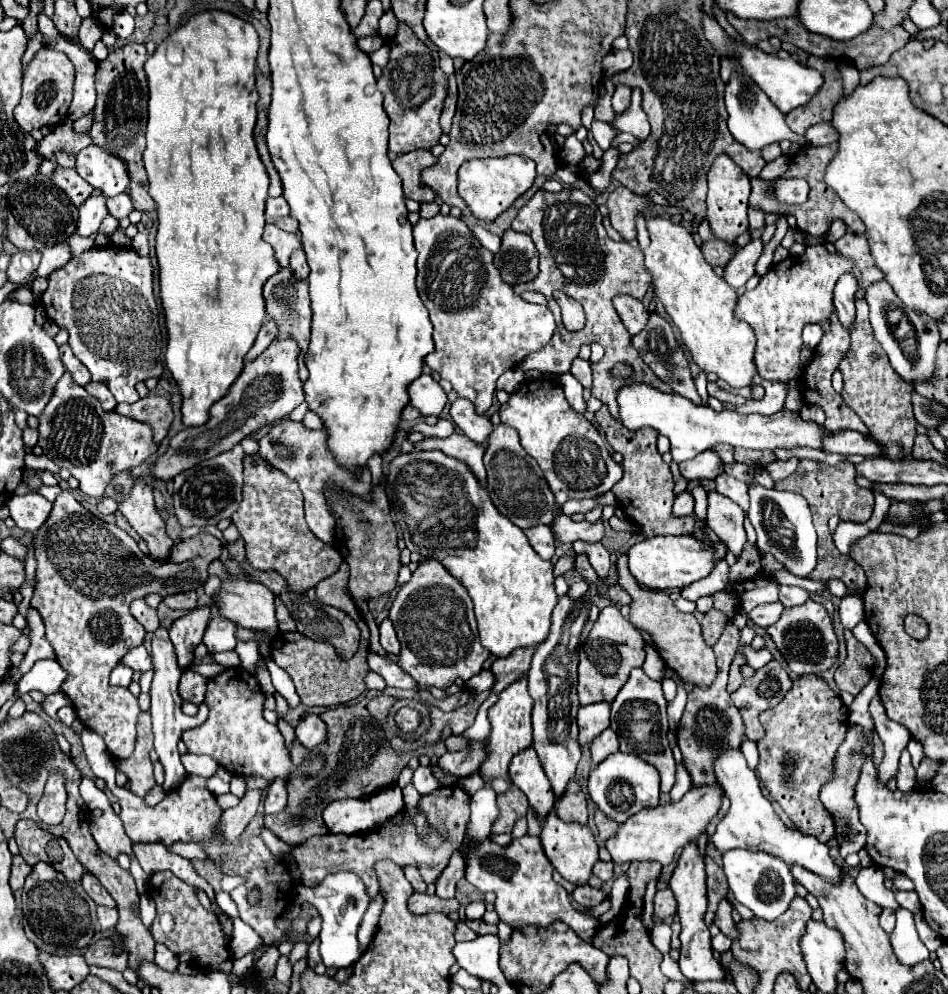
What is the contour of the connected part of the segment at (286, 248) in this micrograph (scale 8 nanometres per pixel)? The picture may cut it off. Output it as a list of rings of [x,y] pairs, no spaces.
[[[267,222],[265,224],[265,234],[263,234],[265,242],[269,242],[275,250],[275,258],[279,260],[279,266],[281,268],[289,268],[289,256],[293,250],[301,248],[301,242],[295,234],[287,234],[279,228],[275,228],[273,222]]]

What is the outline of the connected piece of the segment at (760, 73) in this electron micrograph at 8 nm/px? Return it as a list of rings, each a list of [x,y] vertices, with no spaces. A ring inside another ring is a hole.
[[[737,44],[737,48],[739,48],[739,52],[735,52],[735,56],[731,56],[729,60],[721,60],[721,78],[723,78],[723,82],[729,80],[733,70],[747,72],[751,76],[751,80],[755,80],[759,84],[759,88],[769,96],[769,100],[783,114],[787,114],[787,112],[791,112],[799,106],[805,106],[819,92],[819,88],[823,86],[823,76],[817,70],[799,64],[795,58],[781,60],[781,58],[777,58],[773,54],[765,54],[757,48],[751,50],[743,44]]]

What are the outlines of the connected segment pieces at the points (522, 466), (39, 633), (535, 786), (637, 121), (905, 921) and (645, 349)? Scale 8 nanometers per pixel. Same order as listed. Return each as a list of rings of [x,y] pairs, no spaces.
[[[497,424],[489,436],[487,450],[483,456],[487,468],[487,492],[497,510],[507,516],[519,528],[531,528],[535,524],[549,524],[555,514],[555,498],[549,490],[547,480],[541,476],[537,462],[523,450],[515,428]]]
[[[29,610],[29,626],[31,626],[31,634],[29,634],[29,652],[25,656],[25,660],[21,662],[19,670],[21,672],[27,672],[31,670],[31,666],[37,662],[37,660],[43,660],[43,658],[55,658],[55,652],[53,648],[49,646],[47,638],[45,638],[45,630],[43,630],[43,620],[39,616],[37,610]]]
[[[533,748],[513,756],[509,764],[509,778],[527,796],[529,806],[537,814],[537,820],[543,822],[553,810],[555,796],[551,792],[551,784],[547,784],[547,776],[543,776],[543,768]]]
[[[633,88],[631,108],[623,114],[617,114],[617,118],[613,120],[613,126],[619,132],[629,132],[637,136],[639,140],[645,140],[649,136],[649,120],[641,108],[641,88]]]
[[[905,908],[897,910],[897,926],[891,932],[891,944],[893,944],[895,956],[903,964],[911,966],[911,964],[919,964],[929,958],[929,950],[919,940],[919,934],[917,934],[917,928],[913,922],[913,914]]]
[[[653,312],[649,316],[649,322],[647,322],[647,328],[643,332],[639,332],[637,336],[633,336],[633,346],[635,350],[641,354],[641,358],[651,366],[651,370],[655,372],[655,376],[663,382],[667,382],[675,394],[691,400],[693,404],[701,404],[701,396],[697,394],[697,388],[695,388],[695,380],[691,376],[691,370],[689,370],[689,362],[681,350],[681,346],[677,344],[675,336],[673,336],[673,328],[671,324],[659,316],[657,312]]]

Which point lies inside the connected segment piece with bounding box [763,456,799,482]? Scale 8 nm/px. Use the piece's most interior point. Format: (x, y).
(778, 470)

